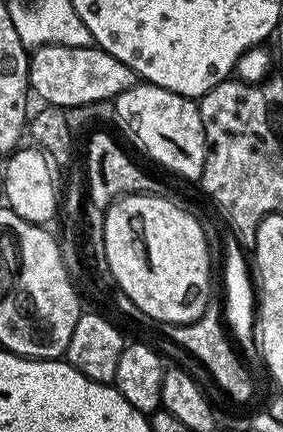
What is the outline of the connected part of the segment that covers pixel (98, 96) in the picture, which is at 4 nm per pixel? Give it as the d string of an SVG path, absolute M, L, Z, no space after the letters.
M44 44L30 53L27 78L30 91L34 95L36 92L44 105L64 110L83 105L97 106L102 100L114 101L137 82L132 68L101 47L66 48L60 44Z

